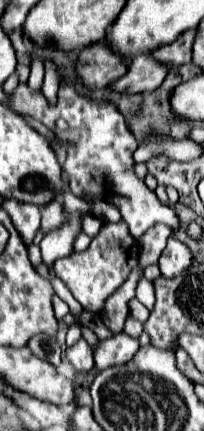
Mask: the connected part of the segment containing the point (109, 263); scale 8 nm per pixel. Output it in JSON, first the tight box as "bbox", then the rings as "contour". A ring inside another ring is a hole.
{"bbox":[54,220,132,314],"contour":[[[124,220],[118,222],[118,224],[104,222],[100,234],[92,240],[88,250],[74,252],[68,258],[62,258],[62,260],[54,262],[54,270],[56,270],[58,278],[70,288],[72,296],[82,304],[84,310],[90,310],[90,312],[96,312],[96,314],[102,312],[108,296],[112,296],[124,284],[128,274],[132,272],[132,268],[128,264],[128,252],[120,246],[116,236],[130,236]]]}

